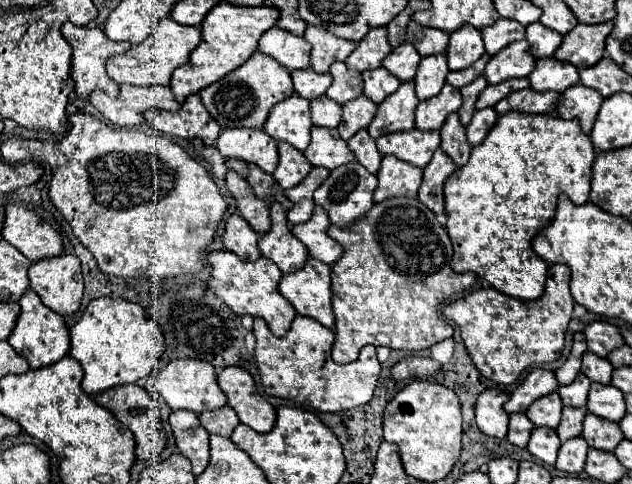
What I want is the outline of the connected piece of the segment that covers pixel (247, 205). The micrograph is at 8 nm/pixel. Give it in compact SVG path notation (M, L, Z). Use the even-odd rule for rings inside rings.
M236 171L226 173L226 187L230 189L232 197L238 203L240 215L250 223L250 227L256 233L266 233L270 229L270 215L268 215L268 203L258 199L248 185L246 179L242 179Z

